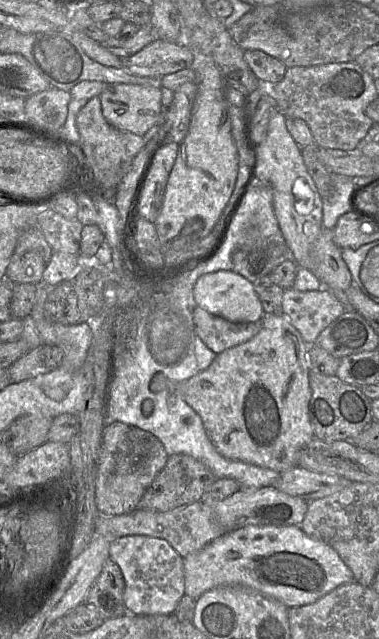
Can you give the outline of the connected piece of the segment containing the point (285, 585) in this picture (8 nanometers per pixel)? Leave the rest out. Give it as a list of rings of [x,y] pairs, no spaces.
[[[247,525],[242,528],[229,531],[224,533],[222,536],[216,538],[204,548],[194,553],[189,554],[183,558],[184,564],[184,576],[185,576],[185,594],[197,600],[205,592],[221,587],[221,586],[244,586],[253,589],[260,594],[267,597],[273,598],[281,603],[283,603],[288,608],[298,607],[307,605],[315,602],[319,598],[323,597],[327,593],[331,592],[340,585],[354,582],[353,571],[347,566],[347,564],[342,560],[338,552],[329,544],[322,542],[320,540],[314,539],[308,536],[301,526],[273,526],[273,525]]]

